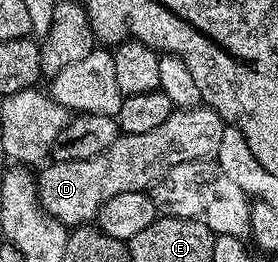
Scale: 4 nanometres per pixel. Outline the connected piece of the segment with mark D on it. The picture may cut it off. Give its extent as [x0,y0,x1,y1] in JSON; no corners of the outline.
[37,106,224,226]

